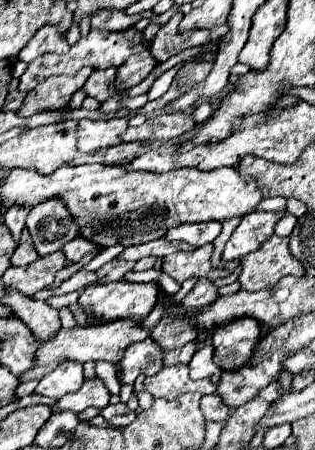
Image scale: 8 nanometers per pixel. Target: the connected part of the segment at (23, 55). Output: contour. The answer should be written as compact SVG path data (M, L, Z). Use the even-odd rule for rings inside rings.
M42 25L34 37L24 45L24 49L18 53L18 59L24 63L30 63L34 57L42 53L66 53L70 49L64 33L58 29L58 25Z

